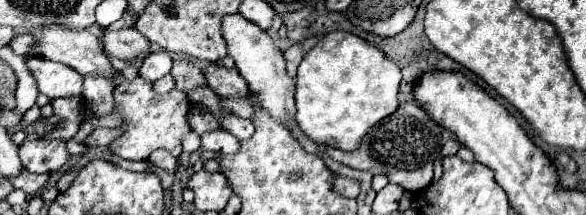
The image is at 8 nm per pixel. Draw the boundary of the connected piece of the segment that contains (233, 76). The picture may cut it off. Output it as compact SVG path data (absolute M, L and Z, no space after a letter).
M209 66L205 72L205 78L207 78L207 84L217 94L221 94L221 98L241 100L241 98L247 98L249 94L247 82L241 78L241 74L235 68L227 70L221 66Z

